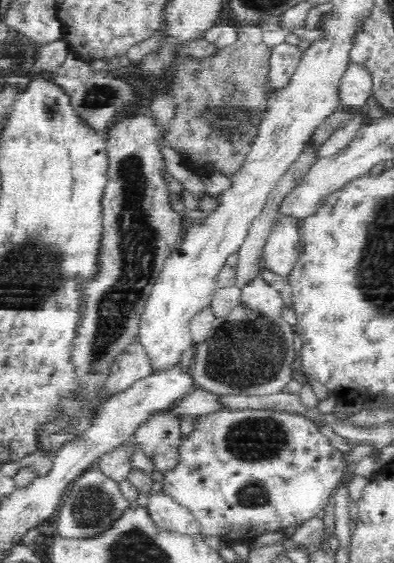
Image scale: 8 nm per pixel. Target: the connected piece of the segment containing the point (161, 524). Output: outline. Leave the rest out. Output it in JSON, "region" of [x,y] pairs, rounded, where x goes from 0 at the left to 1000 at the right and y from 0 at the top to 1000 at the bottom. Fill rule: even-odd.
{"region":[[[378,876],[373,908],[398,936],[411,941],[500,950],[505,929],[459,895],[447,893],[429,879]]]}

